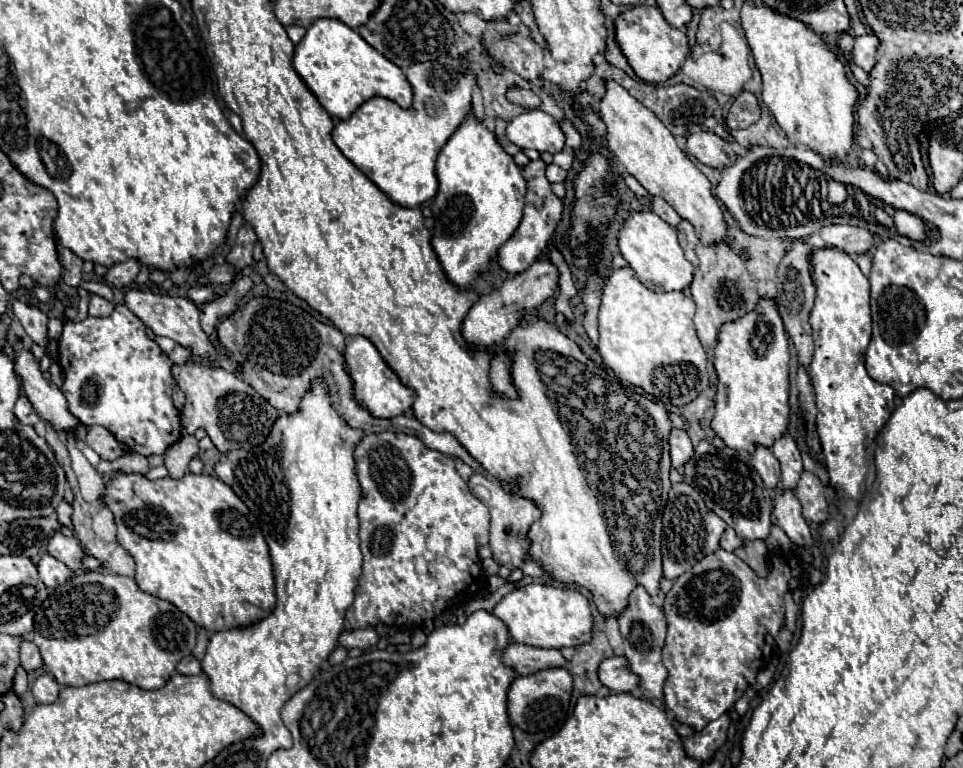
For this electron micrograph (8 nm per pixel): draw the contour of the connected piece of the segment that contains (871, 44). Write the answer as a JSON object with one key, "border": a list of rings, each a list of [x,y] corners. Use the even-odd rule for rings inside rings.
{"border":[[[865,34],[865,36],[855,36],[855,46],[853,46],[853,64],[857,64],[859,68],[863,68],[865,72],[871,70],[871,66],[875,64],[875,48],[877,48],[879,40],[873,34]]]}

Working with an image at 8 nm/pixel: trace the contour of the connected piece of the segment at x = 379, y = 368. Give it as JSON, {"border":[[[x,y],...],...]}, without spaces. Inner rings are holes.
{"border":[[[353,336],[349,340],[351,342],[347,342],[343,358],[345,358],[347,374],[353,380],[355,400],[361,402],[371,412],[371,416],[375,416],[375,418],[395,418],[399,414],[409,412],[411,404],[413,404],[413,390],[399,382],[395,372],[391,372],[391,368],[385,364],[385,360],[377,352],[377,348],[367,338]]]}

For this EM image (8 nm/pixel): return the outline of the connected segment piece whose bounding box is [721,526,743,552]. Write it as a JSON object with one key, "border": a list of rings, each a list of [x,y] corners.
{"border":[[[727,526],[725,528],[725,534],[723,534],[723,538],[721,538],[721,548],[725,548],[725,550],[729,550],[729,552],[733,552],[737,546],[741,546],[743,542],[739,540],[739,536]]]}

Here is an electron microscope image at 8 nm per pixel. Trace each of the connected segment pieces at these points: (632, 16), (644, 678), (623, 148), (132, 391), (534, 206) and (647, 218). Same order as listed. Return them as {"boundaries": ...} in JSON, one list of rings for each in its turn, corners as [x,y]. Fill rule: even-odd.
{"boundaries":[[[[633,6],[619,14],[615,18],[615,42],[619,44],[637,78],[653,84],[669,80],[689,56],[687,36],[681,30],[669,26],[655,6]]],[[[637,586],[631,592],[627,610],[619,616],[621,636],[625,640],[625,658],[629,660],[629,668],[639,676],[639,688],[643,700],[661,700],[663,702],[663,684],[667,680],[667,668],[661,662],[661,648],[665,644],[665,616],[659,606],[651,602],[651,596],[643,586]]],[[[603,80],[605,94],[599,100],[595,112],[605,120],[607,132],[603,146],[625,166],[625,170],[637,178],[637,182],[651,194],[669,202],[675,212],[695,226],[695,232],[703,244],[715,240],[725,242],[725,222],[719,200],[711,194],[711,182],[695,168],[685,152],[677,146],[673,134],[615,80]]],[[[117,304],[115,312],[107,318],[93,318],[87,316],[81,322],[65,322],[63,324],[63,334],[59,340],[59,366],[63,370],[65,382],[61,386],[67,402],[69,402],[69,412],[85,426],[105,426],[111,430],[111,434],[117,438],[117,442],[125,444],[127,450],[151,456],[151,454],[163,454],[171,444],[175,444],[181,438],[181,422],[179,422],[179,412],[173,406],[171,400],[171,384],[173,384],[173,374],[171,374],[171,360],[163,350],[157,346],[155,340],[151,340],[145,334],[143,322],[127,310],[127,306]],[[85,390],[95,390],[95,400],[85,400],[83,392]]],[[[541,158],[529,162],[521,172],[523,172],[523,178],[527,180],[525,214],[515,234],[497,250],[497,262],[509,274],[523,272],[527,264],[531,264],[535,258],[545,254],[545,238],[551,238],[551,232],[555,232],[557,224],[561,222],[561,212],[563,212],[563,202],[553,194],[551,182],[545,176],[545,164]]],[[[633,212],[619,230],[619,252],[637,272],[639,280],[653,292],[685,290],[693,278],[693,266],[687,262],[679,242],[677,232],[665,220],[653,212]]]]}

